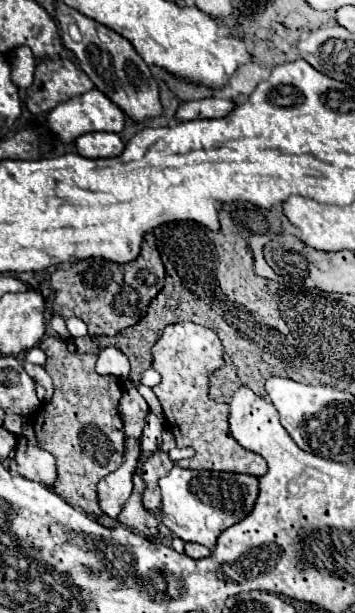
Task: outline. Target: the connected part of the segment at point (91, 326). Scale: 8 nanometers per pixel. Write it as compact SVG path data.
M151 232L145 234L141 254L127 264L115 264L105 258L87 258L71 266L59 268L51 276L55 292L53 312L65 318L77 316L87 324L89 336L117 336L121 330L137 324L149 302L159 294L165 282L165 268Z

